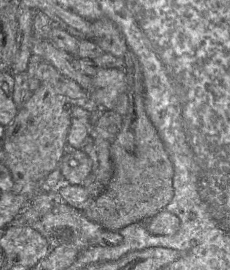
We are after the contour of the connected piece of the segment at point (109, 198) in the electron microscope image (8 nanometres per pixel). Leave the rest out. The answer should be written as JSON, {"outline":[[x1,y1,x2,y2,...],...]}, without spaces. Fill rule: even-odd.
{"outline":[[131,50,124,56,123,68,127,75,129,101,122,127,110,147,113,175,106,189,89,208,82,211,89,220,112,231,119,231,164,210,174,197,174,181,177,179,182,179,188,191,199,191,199,181,190,157,169,155,146,113,142,71]]}

